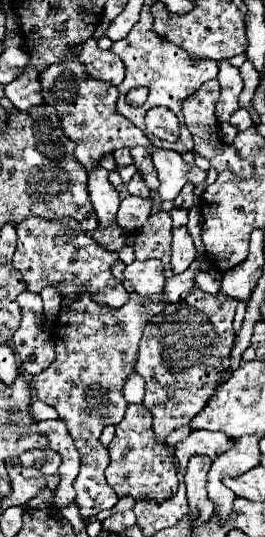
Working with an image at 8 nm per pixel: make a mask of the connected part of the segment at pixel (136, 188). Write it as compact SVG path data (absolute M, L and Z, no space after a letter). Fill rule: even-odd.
M139 174L133 176L133 180L127 186L127 192L133 194L133 196L141 196L141 198L149 198L149 194L151 194L151 190L145 186L145 182L141 182Z

